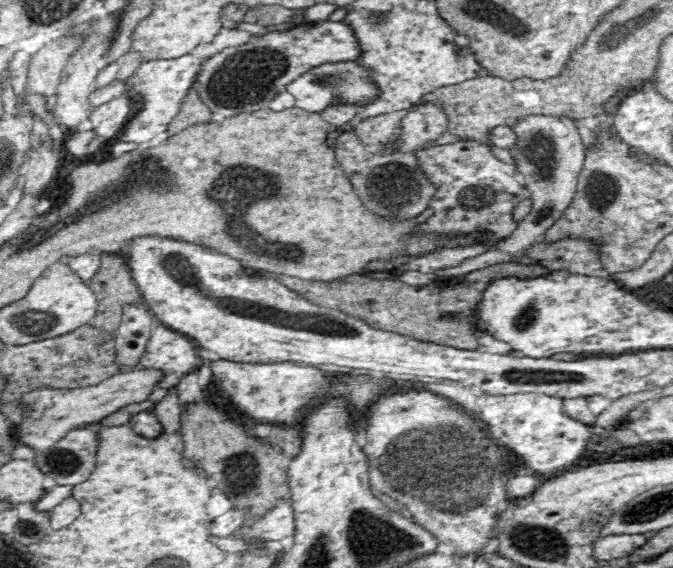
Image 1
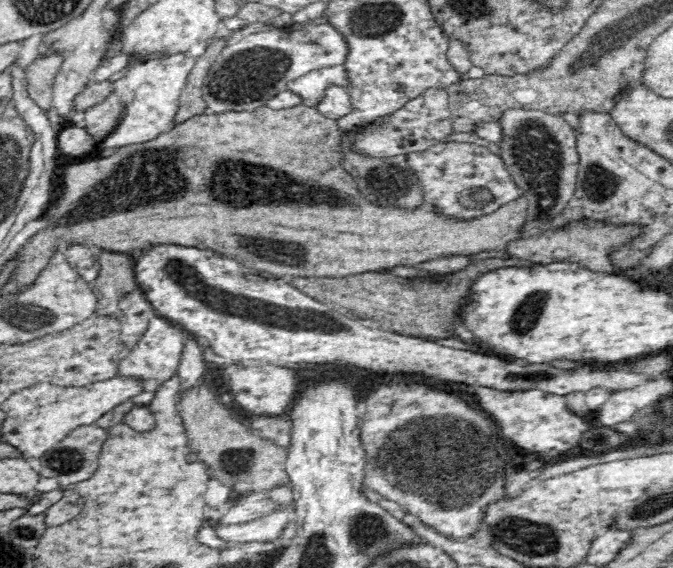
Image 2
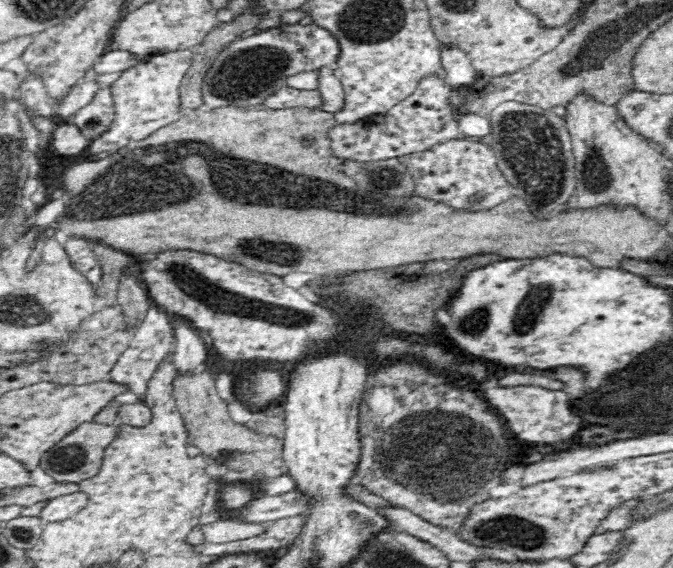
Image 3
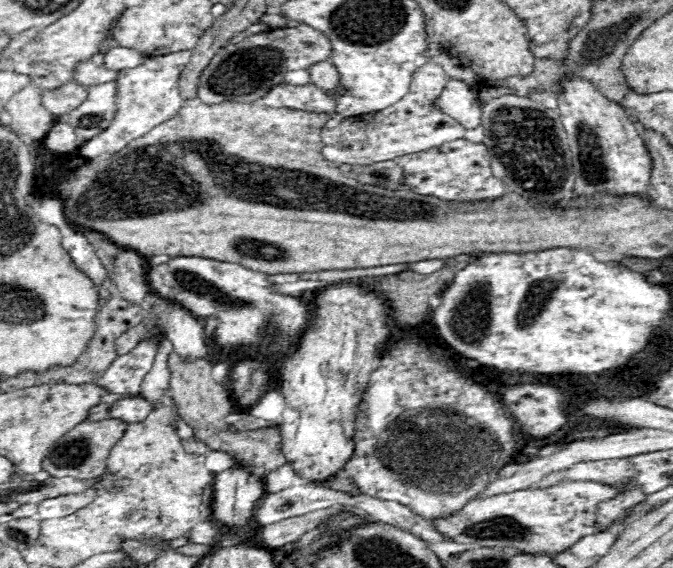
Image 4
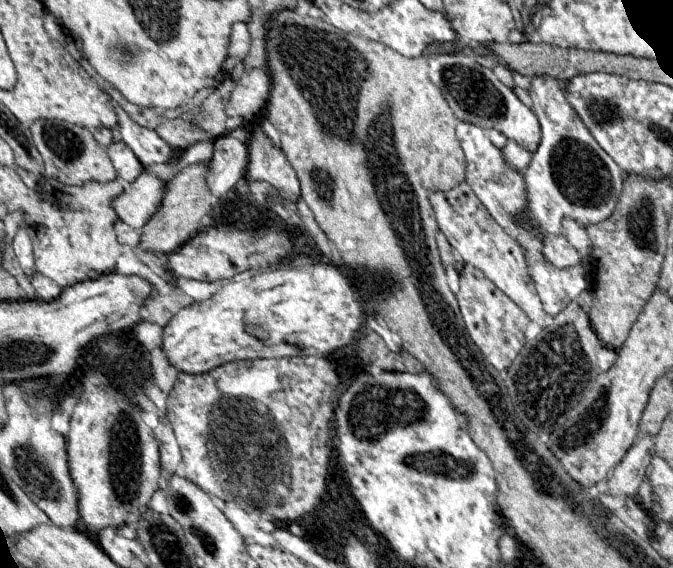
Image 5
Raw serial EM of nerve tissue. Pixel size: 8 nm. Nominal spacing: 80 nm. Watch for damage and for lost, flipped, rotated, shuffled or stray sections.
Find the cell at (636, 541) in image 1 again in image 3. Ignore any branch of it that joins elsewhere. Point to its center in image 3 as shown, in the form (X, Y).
(598, 549)

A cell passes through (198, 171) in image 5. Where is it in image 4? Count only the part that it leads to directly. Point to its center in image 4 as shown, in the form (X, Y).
(198, 398)

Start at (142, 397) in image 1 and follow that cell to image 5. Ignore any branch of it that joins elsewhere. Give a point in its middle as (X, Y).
(51, 83)

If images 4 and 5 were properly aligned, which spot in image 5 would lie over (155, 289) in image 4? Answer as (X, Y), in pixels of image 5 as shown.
(240, 130)

